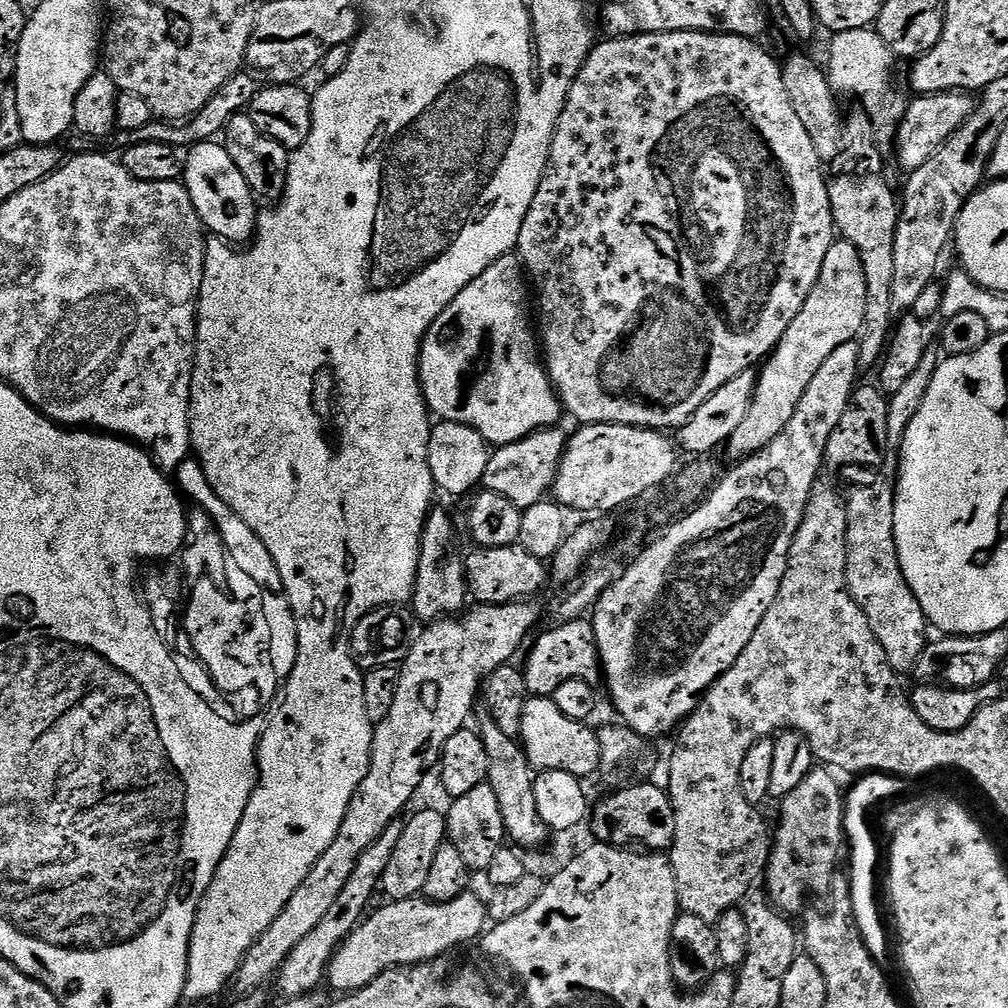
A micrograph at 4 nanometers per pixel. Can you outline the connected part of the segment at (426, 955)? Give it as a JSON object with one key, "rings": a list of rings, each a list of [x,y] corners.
{"rings":[[[466,891],[458,898],[441,904],[423,898],[385,903],[385,908],[378,909],[376,913],[373,911],[361,920],[332,956],[326,973],[327,987],[332,987],[336,994],[351,994],[374,982],[374,978],[389,972],[391,968],[427,964],[441,959],[445,955],[443,952],[459,944],[479,941],[489,923],[488,906],[474,892]]]}

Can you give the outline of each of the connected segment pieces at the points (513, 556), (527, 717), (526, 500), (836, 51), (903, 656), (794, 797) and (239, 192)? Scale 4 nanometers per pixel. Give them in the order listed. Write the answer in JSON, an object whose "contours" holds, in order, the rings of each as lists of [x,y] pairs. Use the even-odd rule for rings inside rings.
{"contours":[[[[517,545],[494,546],[493,548],[471,549],[464,561],[464,572],[468,576],[471,599],[481,604],[515,604],[527,601],[540,587],[550,580],[550,568],[545,561],[530,554]]],[[[532,696],[526,702],[526,710],[522,710],[522,730],[518,739],[537,773],[562,770],[566,774],[587,778],[601,771],[599,738],[588,727],[585,721],[566,718],[549,697]]],[[[560,426],[540,428],[524,440],[499,445],[492,452],[490,462],[486,462],[486,474],[482,481],[483,491],[502,494],[502,498],[510,498],[510,502],[514,502],[514,506],[521,510],[545,499],[551,493],[558,466],[564,457],[564,449],[568,446],[569,433],[563,432],[562,429]]],[[[873,29],[852,30],[835,33],[832,38],[830,48],[830,66],[828,65],[828,77],[835,91],[839,93],[850,94],[861,100],[861,109],[868,115],[872,121],[873,127],[877,130],[895,131],[905,116],[905,110],[908,105],[907,98],[896,88],[892,78],[892,68],[896,63],[896,58],[891,50],[886,47],[881,38]]],[[[864,484],[851,493],[847,493],[848,529],[846,530],[846,582],[848,592],[858,602],[862,614],[866,614],[866,622],[870,622],[870,630],[874,630],[874,638],[886,650],[886,658],[897,674],[911,673],[923,655],[929,643],[930,625],[924,616],[918,598],[914,598],[914,590],[906,582],[902,574],[902,566],[898,558],[898,546],[894,538],[894,506],[896,490],[889,484]]],[[[813,767],[802,783],[779,801],[780,825],[774,828],[772,852],[766,869],[768,899],[785,914],[803,913],[807,892],[824,892],[836,876],[840,847],[846,843],[845,793],[827,767]],[[829,772],[829,773],[828,773]],[[804,908],[804,909],[803,909]]],[[[223,143],[196,144],[187,156],[182,168],[182,183],[188,189],[190,202],[194,202],[194,210],[205,229],[213,237],[227,240],[228,243],[237,246],[251,241],[256,234],[258,223],[258,212],[256,216],[258,200],[246,178],[242,178],[242,170],[234,166],[234,158],[230,158]]]]}

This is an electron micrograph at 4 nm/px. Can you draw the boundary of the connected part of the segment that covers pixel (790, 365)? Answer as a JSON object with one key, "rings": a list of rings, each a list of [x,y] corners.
{"rings":[[[840,238],[826,253],[822,274],[818,274],[810,298],[806,298],[802,310],[798,310],[798,318],[786,326],[786,334],[782,334],[772,355],[763,361],[764,370],[759,371],[750,410],[726,445],[726,452],[733,456],[733,461],[739,462],[762,451],[786,430],[790,418],[794,418],[794,410],[798,410],[798,402],[802,402],[802,394],[806,394],[806,386],[810,386],[822,362],[826,362],[842,342],[859,337],[864,331],[865,318],[866,274],[862,258],[849,240]]]}

